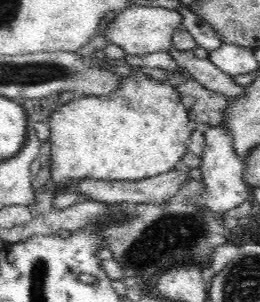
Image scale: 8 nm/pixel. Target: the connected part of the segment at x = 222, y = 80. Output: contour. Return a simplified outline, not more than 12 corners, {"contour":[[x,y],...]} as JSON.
{"contour":[[193,52],[168,53],[191,79],[222,93],[229,101],[244,93],[244,86],[220,70],[209,58]]}

